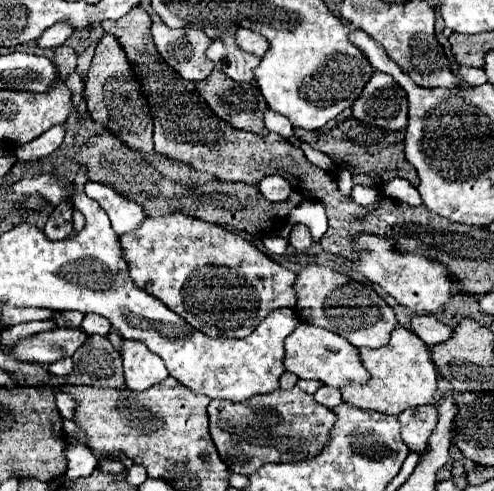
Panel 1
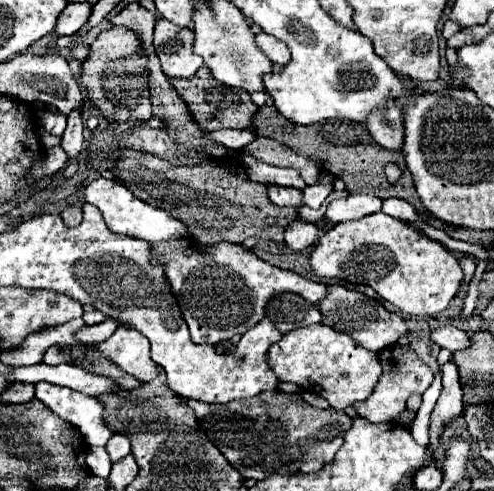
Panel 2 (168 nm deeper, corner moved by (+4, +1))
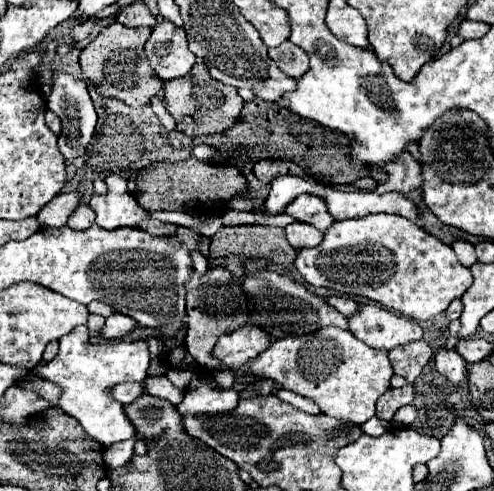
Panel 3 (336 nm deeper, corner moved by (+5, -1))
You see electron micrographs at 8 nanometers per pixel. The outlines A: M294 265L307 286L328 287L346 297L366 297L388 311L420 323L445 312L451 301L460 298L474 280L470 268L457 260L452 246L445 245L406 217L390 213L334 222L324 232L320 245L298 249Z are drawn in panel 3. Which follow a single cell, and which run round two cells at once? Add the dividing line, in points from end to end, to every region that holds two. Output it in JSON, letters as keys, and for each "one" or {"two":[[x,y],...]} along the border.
{"A":"one"}

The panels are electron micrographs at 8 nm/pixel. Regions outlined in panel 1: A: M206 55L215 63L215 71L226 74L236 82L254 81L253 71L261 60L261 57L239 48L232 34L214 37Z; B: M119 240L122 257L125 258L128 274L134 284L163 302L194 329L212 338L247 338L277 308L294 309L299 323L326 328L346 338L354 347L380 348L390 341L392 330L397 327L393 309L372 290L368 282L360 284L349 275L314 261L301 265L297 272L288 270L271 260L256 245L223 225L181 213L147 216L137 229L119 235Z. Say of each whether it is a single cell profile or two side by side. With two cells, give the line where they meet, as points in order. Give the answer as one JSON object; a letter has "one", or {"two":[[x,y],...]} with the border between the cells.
{"A":"one","B":{"two":[[296,272],[292,284],[295,306],[292,308]]}}

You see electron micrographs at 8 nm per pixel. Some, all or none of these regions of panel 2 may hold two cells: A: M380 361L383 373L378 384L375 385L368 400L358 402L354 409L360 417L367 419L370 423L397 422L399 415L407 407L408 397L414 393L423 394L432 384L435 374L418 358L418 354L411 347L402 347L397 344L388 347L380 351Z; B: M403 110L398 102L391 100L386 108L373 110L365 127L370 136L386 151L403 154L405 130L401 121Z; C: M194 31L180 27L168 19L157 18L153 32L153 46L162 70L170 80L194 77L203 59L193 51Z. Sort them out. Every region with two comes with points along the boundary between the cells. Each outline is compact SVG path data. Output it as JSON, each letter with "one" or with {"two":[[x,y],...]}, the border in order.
{"A":"one","B":"one","C":"one"}

